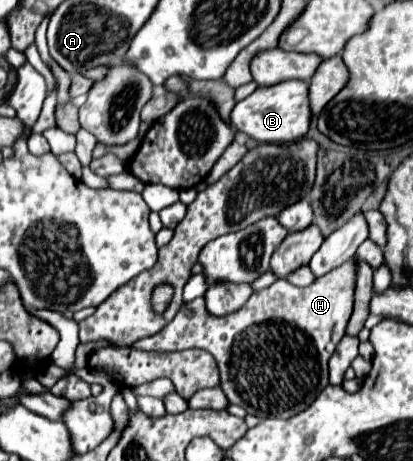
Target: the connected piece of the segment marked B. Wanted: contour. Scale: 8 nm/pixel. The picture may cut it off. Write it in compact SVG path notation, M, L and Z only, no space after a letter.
M285 80L277 86L257 88L245 100L237 102L231 112L231 124L251 136L257 142L267 144L287 144L297 142L307 136L311 124L311 108L307 98L307 82L303 80Z

